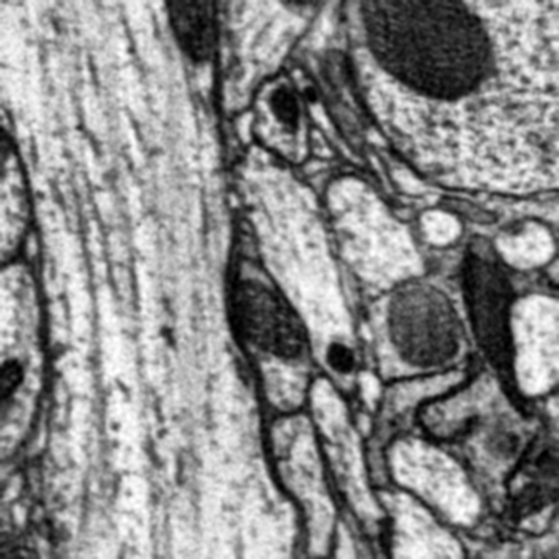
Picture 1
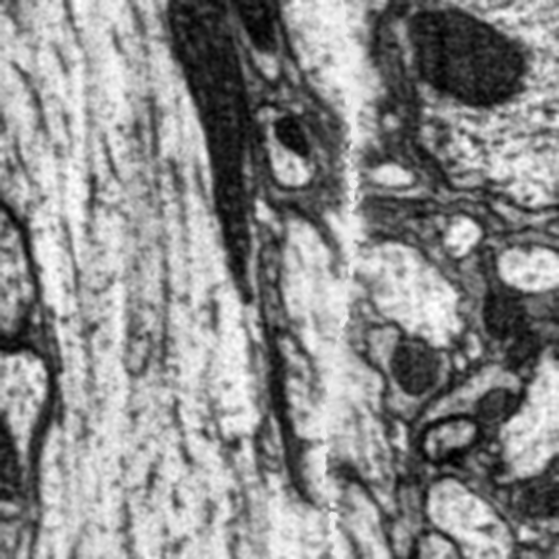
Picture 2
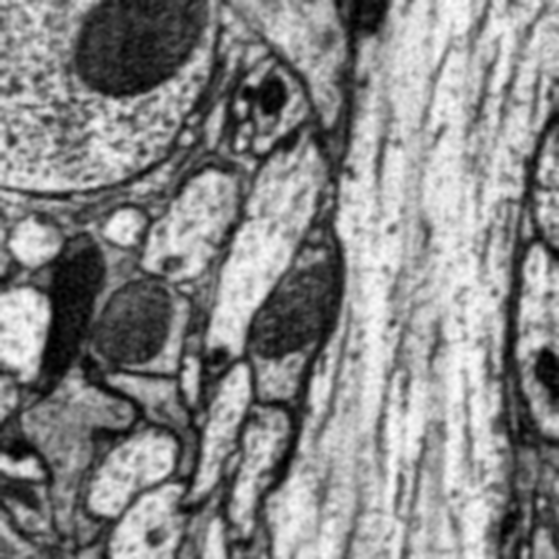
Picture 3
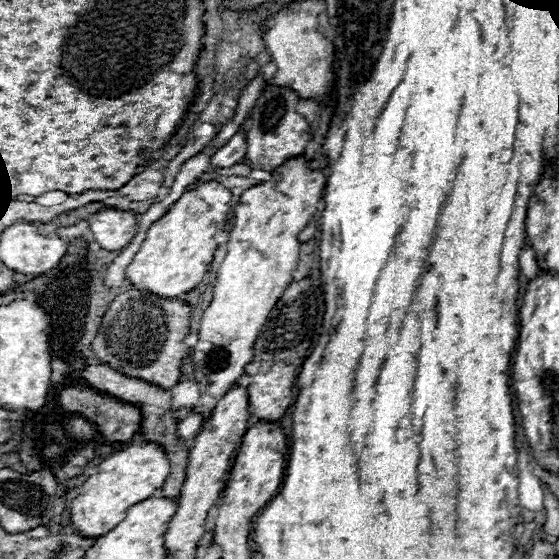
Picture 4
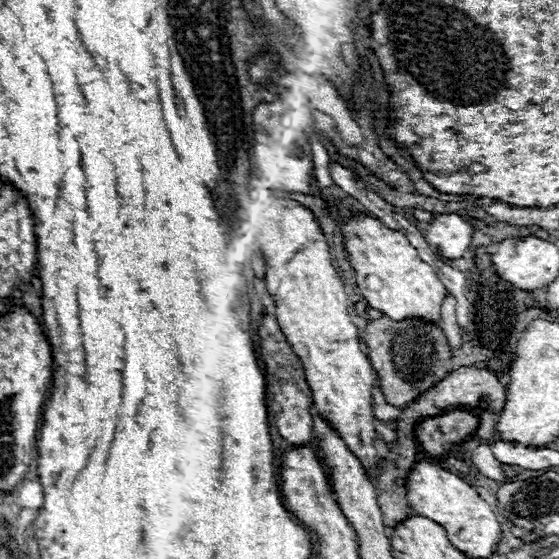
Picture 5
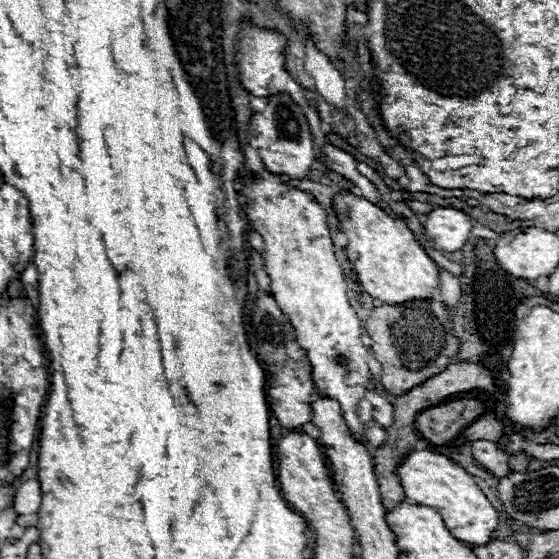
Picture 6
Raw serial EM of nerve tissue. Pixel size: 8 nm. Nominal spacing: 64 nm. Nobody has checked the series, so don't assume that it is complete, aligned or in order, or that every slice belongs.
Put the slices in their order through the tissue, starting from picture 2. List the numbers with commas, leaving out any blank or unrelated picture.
2, 5, 6, 4, 1, 3

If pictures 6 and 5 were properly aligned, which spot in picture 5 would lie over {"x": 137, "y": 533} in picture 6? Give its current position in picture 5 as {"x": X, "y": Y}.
{"x": 140, "y": 526}

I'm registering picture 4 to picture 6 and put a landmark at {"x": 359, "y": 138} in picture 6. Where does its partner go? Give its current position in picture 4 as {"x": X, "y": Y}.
{"x": 199, "y": 138}

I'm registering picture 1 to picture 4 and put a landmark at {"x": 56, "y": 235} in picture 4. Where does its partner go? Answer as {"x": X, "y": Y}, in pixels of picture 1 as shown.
{"x": 502, "y": 235}

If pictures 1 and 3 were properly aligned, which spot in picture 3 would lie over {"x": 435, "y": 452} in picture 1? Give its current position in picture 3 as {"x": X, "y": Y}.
{"x": 123, "y": 452}

